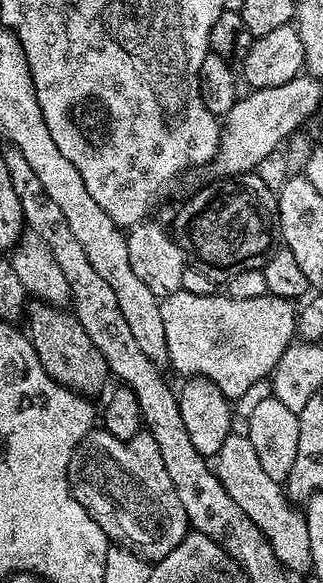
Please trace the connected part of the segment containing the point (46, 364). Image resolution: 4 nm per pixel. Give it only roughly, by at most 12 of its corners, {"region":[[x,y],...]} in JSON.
{"region":[[32,302],[26,335],[42,370],[95,397],[106,358],[75,312]]}

